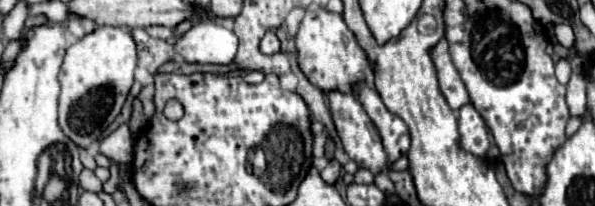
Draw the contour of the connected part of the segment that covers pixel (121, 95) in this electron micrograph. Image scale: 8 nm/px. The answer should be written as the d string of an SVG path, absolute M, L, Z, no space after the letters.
M95 27L95 31L69 47L59 71L59 123L69 139L79 147L87 147L101 137L127 99L135 67L137 49L127 27Z

